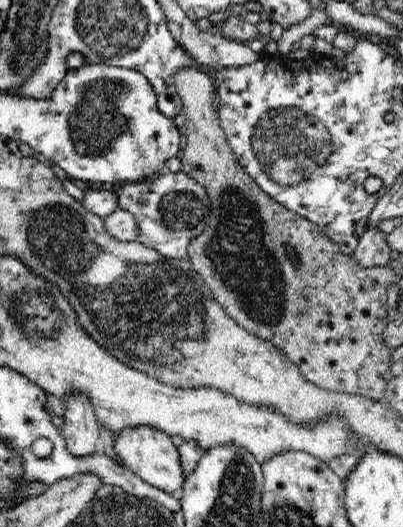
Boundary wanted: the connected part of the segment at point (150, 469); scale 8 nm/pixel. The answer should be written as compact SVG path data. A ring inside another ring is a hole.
M150 427L130 428L115 437L113 449L122 465L146 481L146 484L168 493L184 489L187 478L185 467L178 448L172 444L167 433Z

